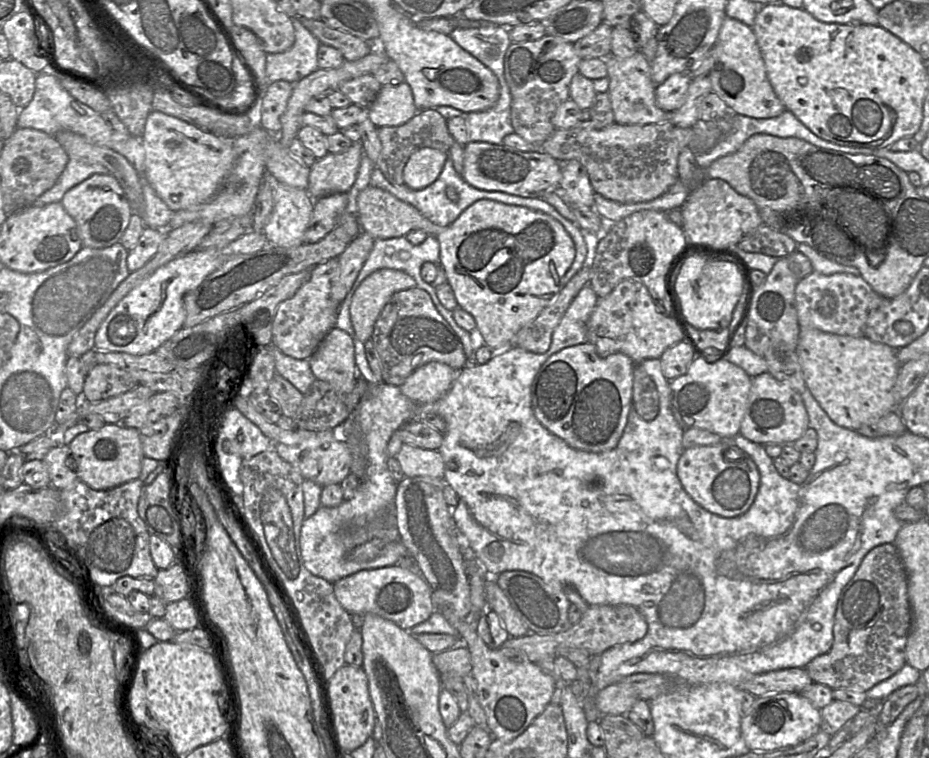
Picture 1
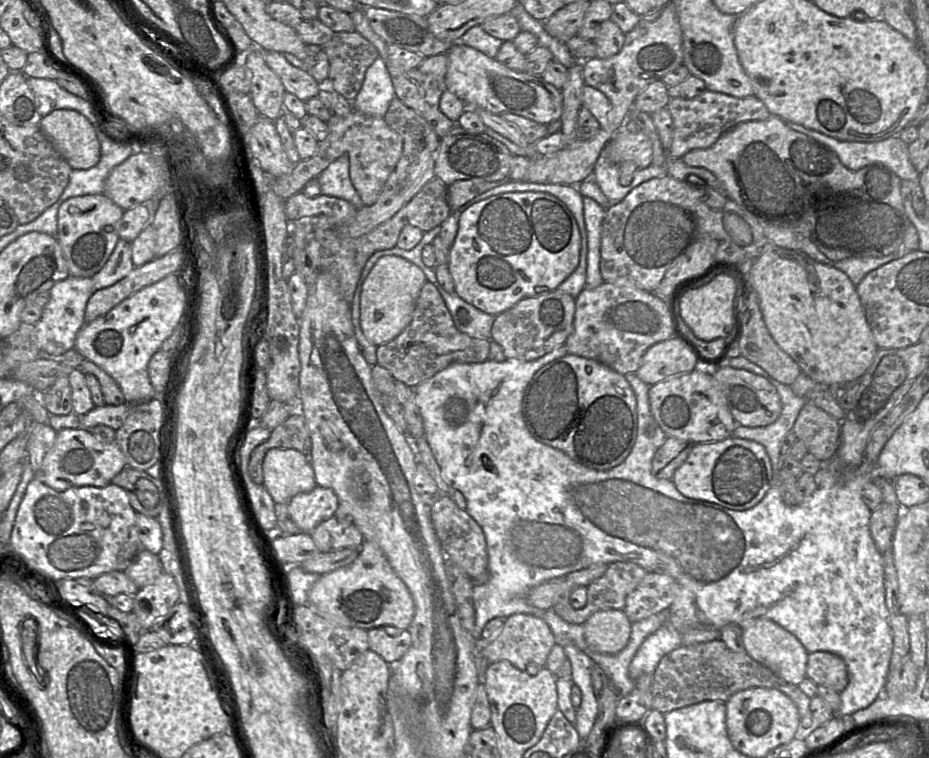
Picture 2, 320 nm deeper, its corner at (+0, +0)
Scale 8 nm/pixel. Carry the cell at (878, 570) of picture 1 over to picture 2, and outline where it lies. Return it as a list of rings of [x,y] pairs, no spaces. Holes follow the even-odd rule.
[[[831,652],[809,653],[806,677],[816,685],[823,685],[841,693],[848,685],[848,672],[844,660]]]

